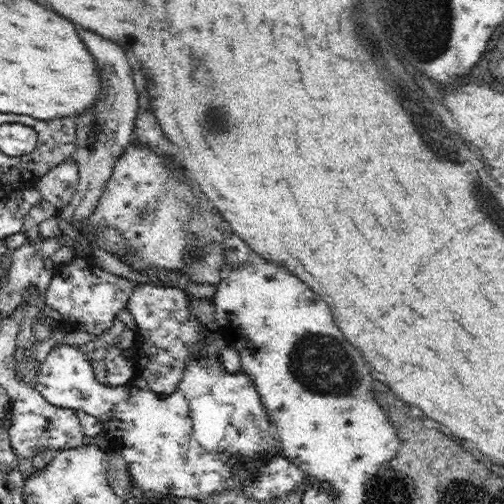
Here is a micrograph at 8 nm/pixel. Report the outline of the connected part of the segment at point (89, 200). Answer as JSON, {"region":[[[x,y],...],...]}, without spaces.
{"region":[[[78,26],[76,30],[78,30],[82,42],[86,44],[88,52],[96,60],[96,66],[100,70],[102,88],[100,88],[100,96],[92,104],[92,108],[88,108],[84,114],[75,118],[78,144],[76,144],[76,150],[72,157],[79,166],[78,186],[76,193],[70,199],[70,204],[62,208],[58,214],[74,228],[80,224],[85,227],[89,216],[98,206],[98,199],[106,188],[116,161],[125,151],[126,145],[130,144],[134,138],[135,120],[139,108],[139,93],[134,87],[132,68],[128,64],[124,50],[118,44],[114,44],[112,40],[106,40],[90,30],[84,30],[82,26]]]}

